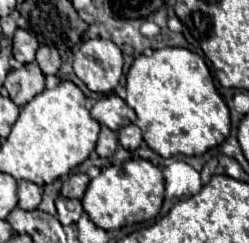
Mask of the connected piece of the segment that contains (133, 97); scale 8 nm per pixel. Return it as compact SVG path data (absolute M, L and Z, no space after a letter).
M160 48L154 50L150 56L138 56L134 64L130 66L126 74L126 104L134 108L136 112L136 124L142 130L144 142L158 152L162 158L170 158L176 154L184 156L200 156L206 150L222 144L226 136L230 134L230 116L228 116L228 106L224 104L222 96L218 94L210 70L198 54L186 50L186 48Z

